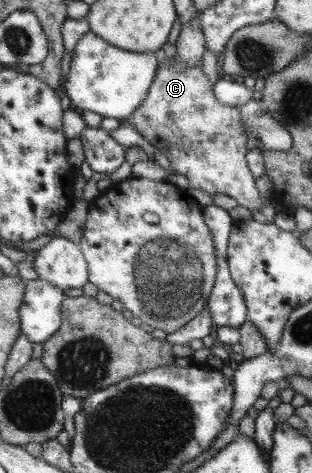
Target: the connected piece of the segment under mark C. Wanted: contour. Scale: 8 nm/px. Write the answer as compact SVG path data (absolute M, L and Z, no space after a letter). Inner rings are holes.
M156 51L155 56L158 59L158 68L145 94L146 98L143 98L139 107L135 108L129 117L119 121L119 125L131 124L155 150L165 156L172 172L183 174L187 178L187 186L204 190L209 196L214 195L215 192L227 195L237 201L238 206L245 207L250 212L262 208L268 200L261 199L259 196L255 179L246 165L248 138L243 133L238 108L221 105L215 100L213 84L210 84L203 75L201 64L185 67L177 54L173 56L173 59L169 59L161 51Z

